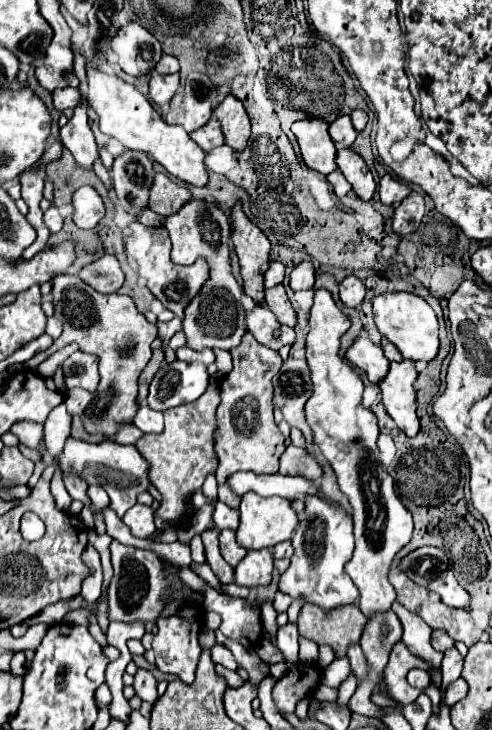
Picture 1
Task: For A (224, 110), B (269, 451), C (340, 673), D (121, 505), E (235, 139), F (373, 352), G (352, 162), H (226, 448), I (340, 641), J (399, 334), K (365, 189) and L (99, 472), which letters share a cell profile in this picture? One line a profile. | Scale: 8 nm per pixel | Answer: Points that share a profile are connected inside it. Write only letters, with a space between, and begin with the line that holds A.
A E
B H
C
D L
F
G K
I
J

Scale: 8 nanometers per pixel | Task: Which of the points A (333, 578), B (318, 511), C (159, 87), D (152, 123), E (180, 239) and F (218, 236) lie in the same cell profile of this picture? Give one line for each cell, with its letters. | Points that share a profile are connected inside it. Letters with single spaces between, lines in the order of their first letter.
A B
C
D
E F

